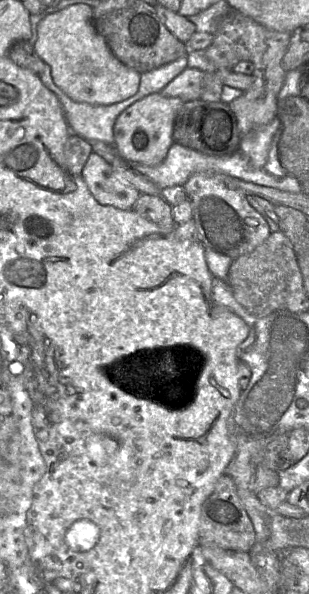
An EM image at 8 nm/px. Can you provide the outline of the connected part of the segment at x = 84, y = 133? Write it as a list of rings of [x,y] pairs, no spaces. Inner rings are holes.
[[[45,63],[43,70],[38,75],[42,83],[58,97],[71,133],[88,142],[99,140],[114,145],[115,121],[126,108],[134,103],[134,98],[127,98],[110,105],[76,102],[54,83],[48,64]]]

